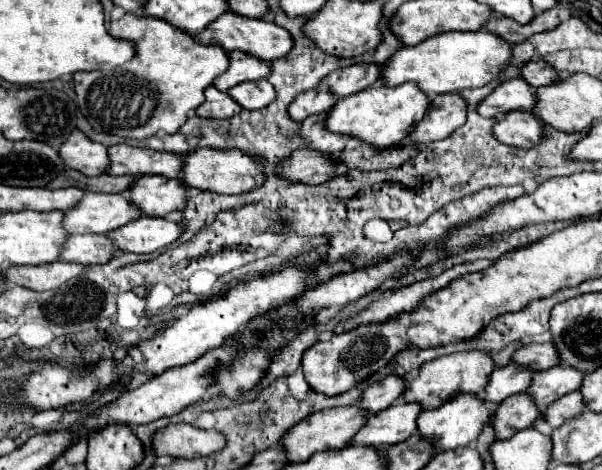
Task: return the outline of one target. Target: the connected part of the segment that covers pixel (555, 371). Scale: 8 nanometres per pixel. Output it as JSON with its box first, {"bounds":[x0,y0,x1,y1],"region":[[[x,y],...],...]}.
{"bounds":[526,367,584,411],"region":[[[550,367],[546,371],[536,371],[532,375],[532,383],[526,389],[530,399],[536,403],[540,411],[548,407],[548,403],[560,399],[560,395],[566,395],[580,387],[584,373],[572,371],[572,367]]]}

